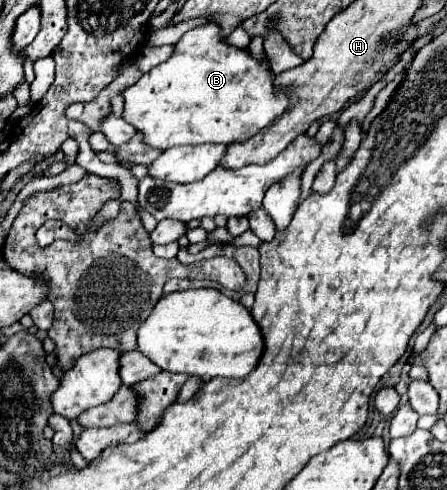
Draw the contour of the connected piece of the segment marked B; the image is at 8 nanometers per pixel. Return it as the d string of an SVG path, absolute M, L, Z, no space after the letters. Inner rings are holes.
M204 24L186 32L180 42L174 46L174 54L152 68L148 74L130 86L124 94L124 112L122 118L142 132L144 142L158 150L168 150L172 146L184 144L222 144L230 146L234 142L246 142L258 134L270 120L286 112L288 100L286 94L276 94L274 76L270 72L268 60L256 62L248 50L230 48L226 40L220 38L220 28L216 24Z

